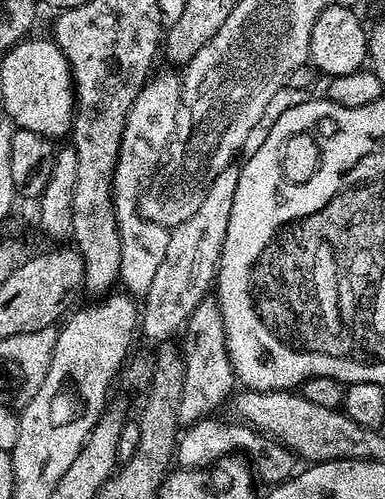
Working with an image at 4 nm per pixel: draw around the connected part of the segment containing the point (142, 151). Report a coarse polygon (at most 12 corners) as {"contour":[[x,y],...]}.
{"contour":[[180,75],[129,108],[112,178],[120,283],[146,297],[170,234],[140,212],[171,132]]}

